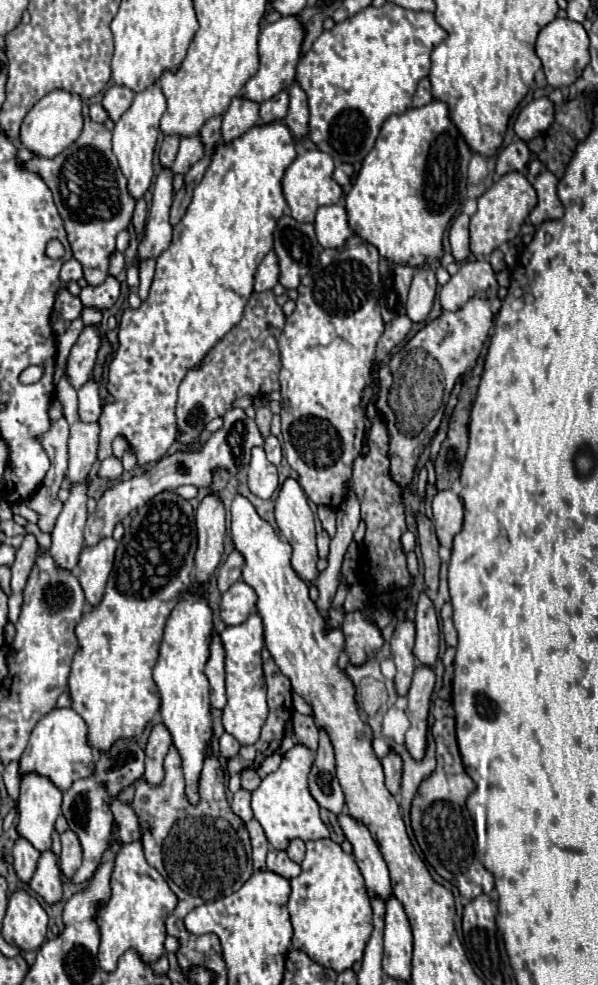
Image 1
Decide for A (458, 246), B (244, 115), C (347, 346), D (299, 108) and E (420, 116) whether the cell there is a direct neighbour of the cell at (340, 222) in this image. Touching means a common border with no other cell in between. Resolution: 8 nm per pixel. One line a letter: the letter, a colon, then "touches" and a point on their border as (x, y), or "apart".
A: apart
B: apart
C: touches (340, 246)
D: apart
E: touches (347, 218)

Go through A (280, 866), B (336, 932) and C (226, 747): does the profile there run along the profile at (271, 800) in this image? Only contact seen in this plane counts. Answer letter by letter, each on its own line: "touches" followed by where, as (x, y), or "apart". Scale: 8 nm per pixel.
A: touches (277, 849)
B: touches (317, 839)
C: apart

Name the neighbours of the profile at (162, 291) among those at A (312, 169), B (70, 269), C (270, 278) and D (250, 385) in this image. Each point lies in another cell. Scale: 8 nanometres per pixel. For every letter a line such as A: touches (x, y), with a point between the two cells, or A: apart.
A: touches (281, 183)
B: apart
C: touches (257, 269)
D: touches (199, 365)

